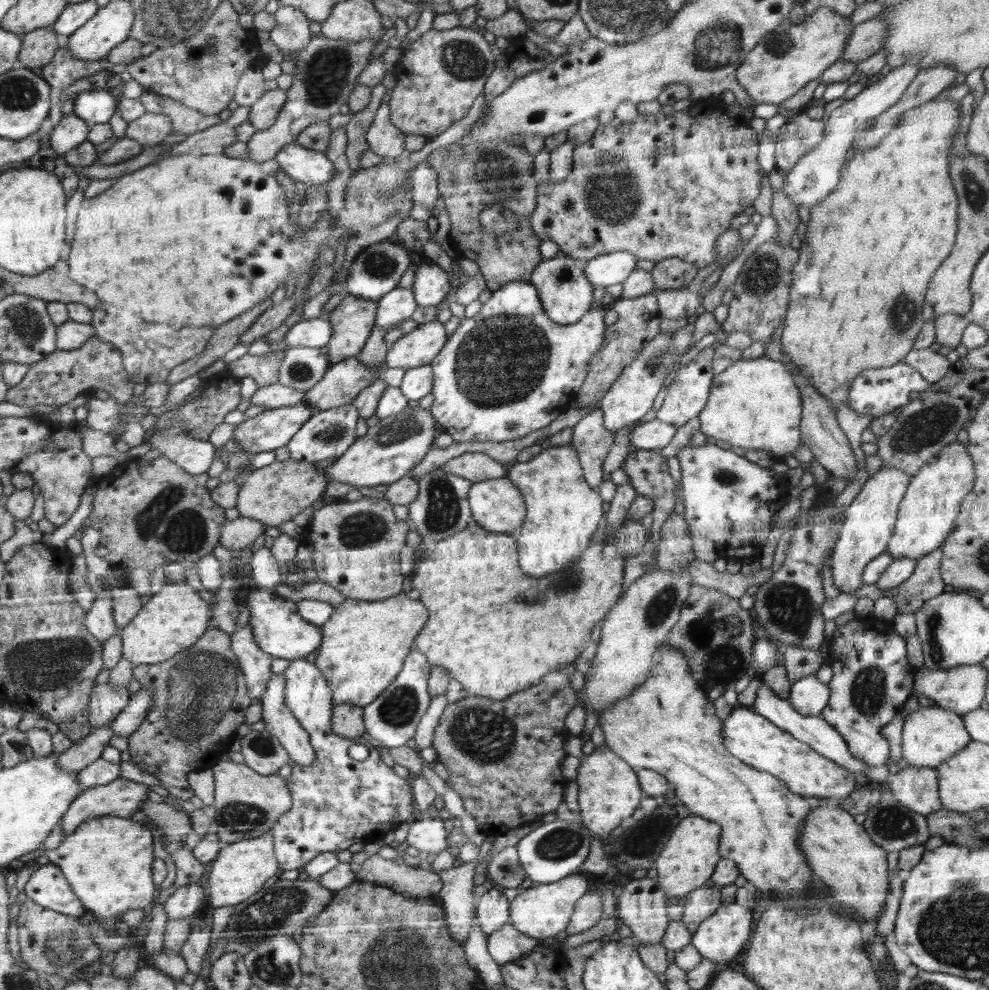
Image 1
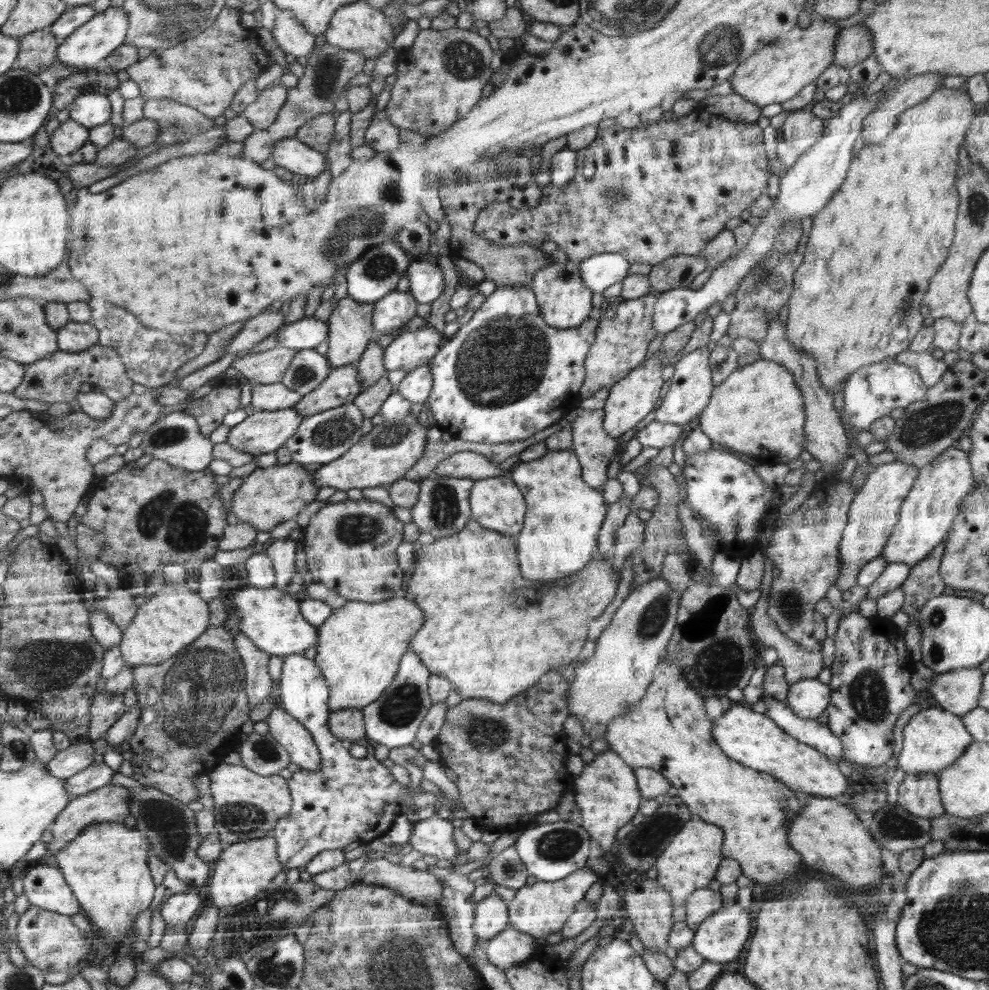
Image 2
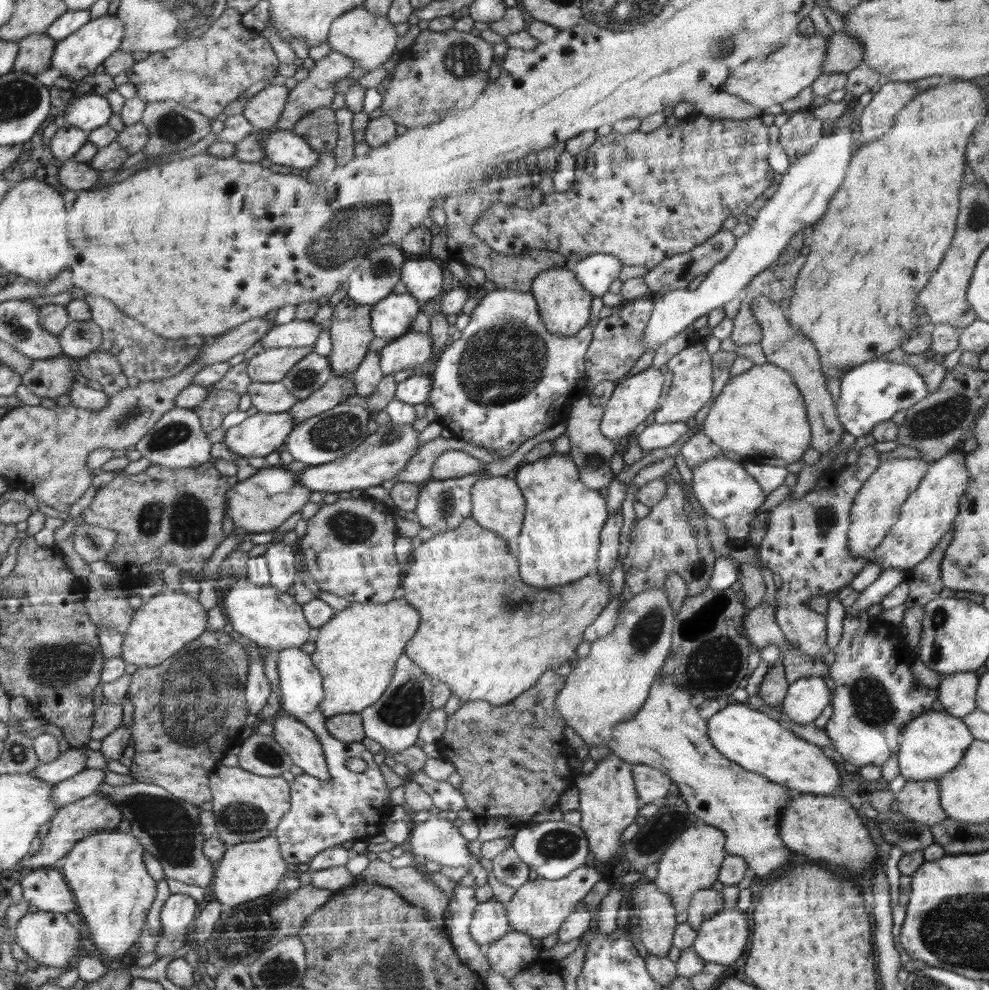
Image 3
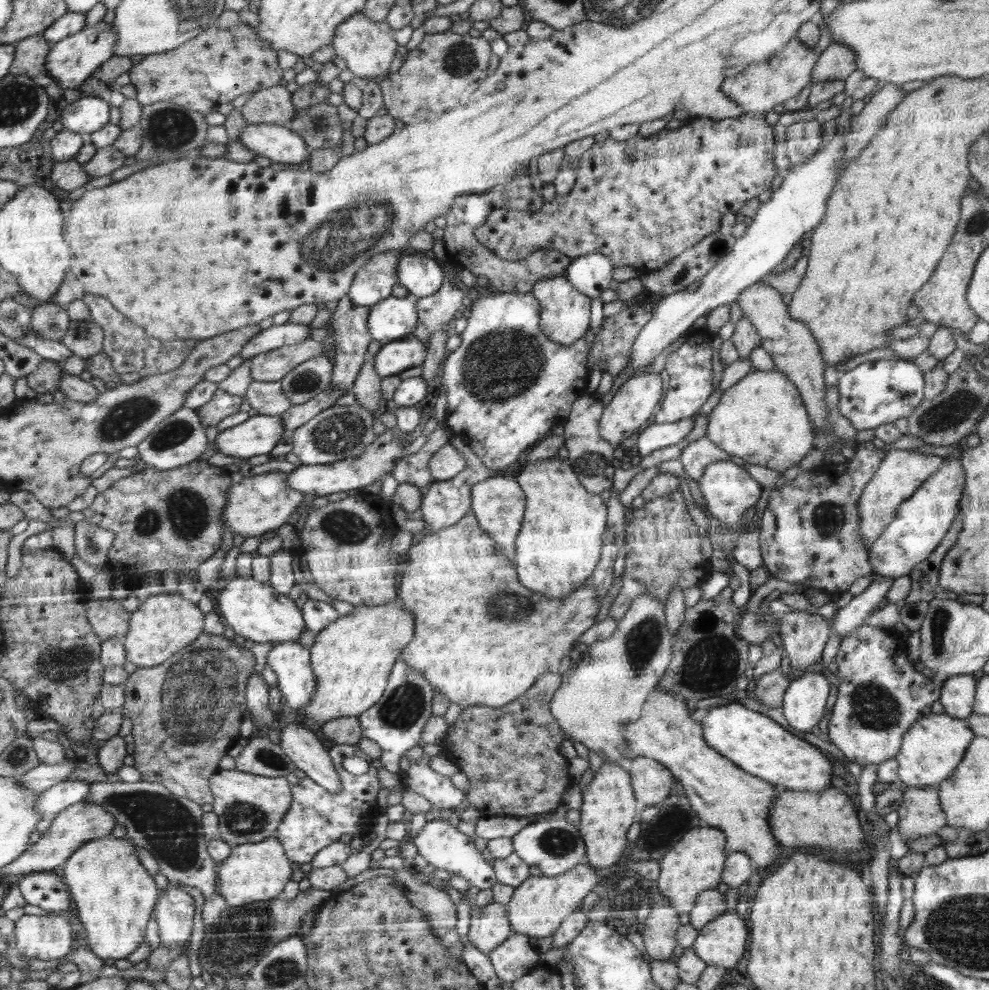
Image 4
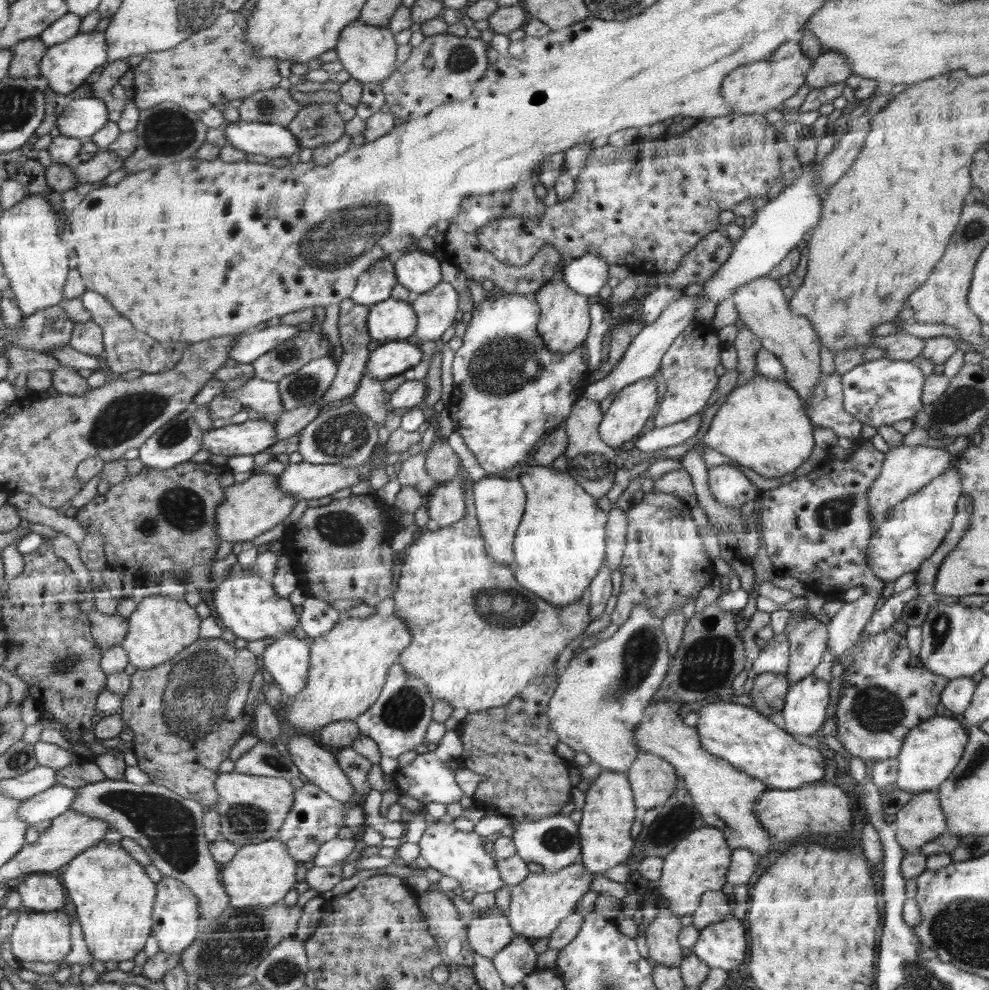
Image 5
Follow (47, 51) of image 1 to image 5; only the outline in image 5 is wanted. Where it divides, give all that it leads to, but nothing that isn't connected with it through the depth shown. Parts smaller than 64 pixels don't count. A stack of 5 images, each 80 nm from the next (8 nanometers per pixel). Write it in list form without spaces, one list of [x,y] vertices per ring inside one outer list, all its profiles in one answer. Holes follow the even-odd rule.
[[[34,37],[12,45],[13,64],[10,66],[12,78],[34,78],[40,76],[40,64],[48,47],[39,38]]]

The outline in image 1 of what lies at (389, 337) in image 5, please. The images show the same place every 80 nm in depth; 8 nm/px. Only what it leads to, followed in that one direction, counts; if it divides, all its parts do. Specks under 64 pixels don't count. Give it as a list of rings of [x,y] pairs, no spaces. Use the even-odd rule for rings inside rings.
[[[398,287],[377,302],[376,328],[382,328],[386,333],[411,318],[418,307],[416,296],[408,288]]]

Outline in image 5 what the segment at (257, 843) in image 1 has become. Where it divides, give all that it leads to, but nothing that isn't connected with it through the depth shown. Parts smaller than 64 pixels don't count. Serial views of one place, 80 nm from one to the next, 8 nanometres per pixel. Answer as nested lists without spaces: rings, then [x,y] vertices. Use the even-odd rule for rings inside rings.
[[[276,838],[240,847],[230,862],[221,865],[220,870],[220,880],[230,897],[229,906],[244,908],[262,905],[268,908],[278,904],[296,882],[294,859],[285,843]]]

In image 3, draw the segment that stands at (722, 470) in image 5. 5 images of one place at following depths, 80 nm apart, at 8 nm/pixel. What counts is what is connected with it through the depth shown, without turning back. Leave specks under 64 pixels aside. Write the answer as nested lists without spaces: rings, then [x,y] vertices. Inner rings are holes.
[[[724,454],[698,463],[691,471],[692,496],[708,516],[716,518],[728,528],[730,547],[732,548],[734,540],[748,538],[750,522],[766,498],[764,498],[764,491],[760,490],[760,483],[748,474],[744,462],[734,462]]]

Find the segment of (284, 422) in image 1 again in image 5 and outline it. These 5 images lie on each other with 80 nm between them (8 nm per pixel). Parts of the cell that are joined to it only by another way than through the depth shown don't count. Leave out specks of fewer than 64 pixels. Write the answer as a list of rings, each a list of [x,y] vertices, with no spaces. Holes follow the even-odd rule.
[[[248,419],[241,424],[224,425],[204,432],[203,449],[211,454],[232,457],[269,451],[275,444],[275,423]]]

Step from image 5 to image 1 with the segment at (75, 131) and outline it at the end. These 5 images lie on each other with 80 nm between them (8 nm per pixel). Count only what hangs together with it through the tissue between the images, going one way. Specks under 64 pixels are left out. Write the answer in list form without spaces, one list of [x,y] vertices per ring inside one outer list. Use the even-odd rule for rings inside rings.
[[[89,90],[75,98],[74,114],[82,117],[91,126],[108,123],[116,110],[116,100],[104,90]]]

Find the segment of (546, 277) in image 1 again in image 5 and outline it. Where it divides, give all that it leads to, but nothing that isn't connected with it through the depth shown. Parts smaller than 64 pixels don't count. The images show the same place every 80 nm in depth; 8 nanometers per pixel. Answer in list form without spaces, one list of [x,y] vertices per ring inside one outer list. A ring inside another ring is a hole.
[[[563,280],[548,281],[532,297],[541,310],[536,332],[548,349],[555,353],[569,353],[584,343],[588,328],[592,328],[592,316],[588,316],[588,310],[592,308],[588,304],[588,297],[577,294]]]

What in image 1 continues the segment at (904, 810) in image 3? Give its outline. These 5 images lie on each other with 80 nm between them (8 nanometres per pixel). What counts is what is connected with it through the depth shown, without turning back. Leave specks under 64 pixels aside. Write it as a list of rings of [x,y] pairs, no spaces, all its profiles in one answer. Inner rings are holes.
[[[908,766],[889,780],[898,802],[917,814],[928,816],[942,808],[936,769]]]

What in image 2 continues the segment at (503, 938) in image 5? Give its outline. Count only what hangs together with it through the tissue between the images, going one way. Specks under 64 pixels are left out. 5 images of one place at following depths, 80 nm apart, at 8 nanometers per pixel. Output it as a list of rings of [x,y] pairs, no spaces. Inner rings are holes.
[[[493,892],[477,902],[473,920],[473,931],[477,938],[486,942],[500,934],[508,925],[507,901],[499,895]]]

